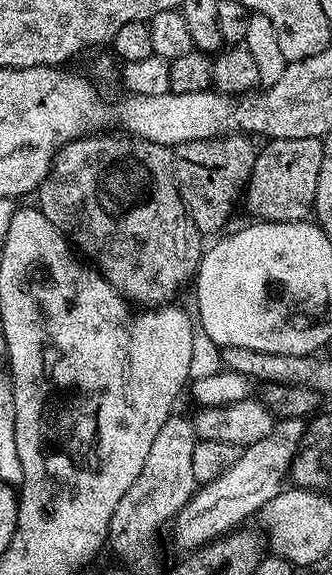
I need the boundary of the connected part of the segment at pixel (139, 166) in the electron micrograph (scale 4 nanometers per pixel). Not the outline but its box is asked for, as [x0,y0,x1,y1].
[36,136,204,308]

